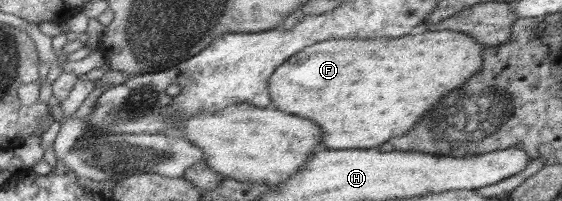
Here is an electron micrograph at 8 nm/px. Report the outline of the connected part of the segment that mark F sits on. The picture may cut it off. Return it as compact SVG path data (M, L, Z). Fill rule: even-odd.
M426 30L419 34L413 32L413 35L405 35L405 37L399 37L399 39L373 39L373 41L369 41L369 39L343 39L342 37L339 39L328 39L327 41L321 41L311 44L309 47L304 47L301 51L295 53L295 55L291 55L291 58L288 58L283 64L279 65L267 81L268 95L271 104L277 107L275 110L285 111L285 113L299 115L299 117L315 121L321 127L321 131L323 131L323 145L327 149L369 149L369 147L377 147L377 145L389 141L391 137L399 137L399 135L405 135L407 131L411 131L411 127L415 125L415 121L421 119L429 109L433 109L433 105L437 105L439 99L445 93L461 87L463 81L467 81L469 77L479 74L483 48L470 35L451 30Z

